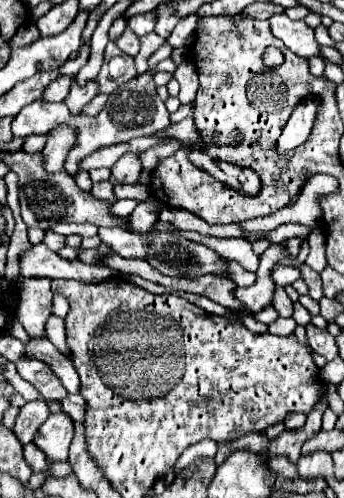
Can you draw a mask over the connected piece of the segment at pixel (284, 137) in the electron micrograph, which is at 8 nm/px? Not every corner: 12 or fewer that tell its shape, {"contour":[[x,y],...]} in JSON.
{"contour":[[315,98],[297,104],[279,138],[279,152],[307,140],[317,116]]}

